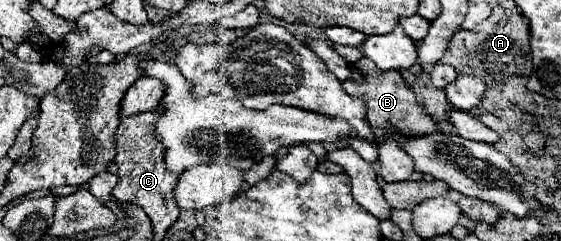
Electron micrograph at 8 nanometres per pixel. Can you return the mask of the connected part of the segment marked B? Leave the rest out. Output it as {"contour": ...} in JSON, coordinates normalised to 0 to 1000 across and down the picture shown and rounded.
{"contour":[[[643,237],[636,261],[626,270],[629,311],[611,336],[611,369],[629,394],[643,402],[654,427],[654,502],[665,535],[708,535],[718,560],[765,560],[783,544],[783,519],[772,510],[768,477],[758,461],[754,436],[743,427],[740,386],[722,344],[722,328],[711,311],[711,295],[676,295],[658,245]]]}

